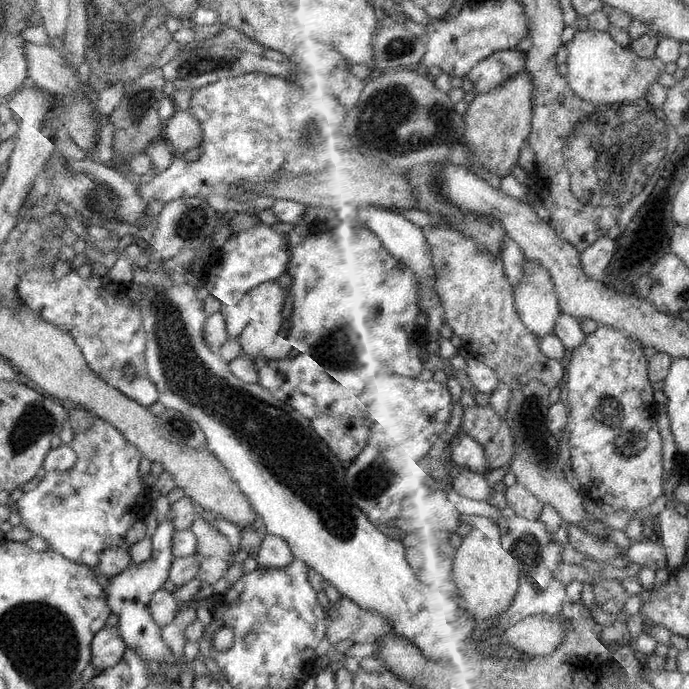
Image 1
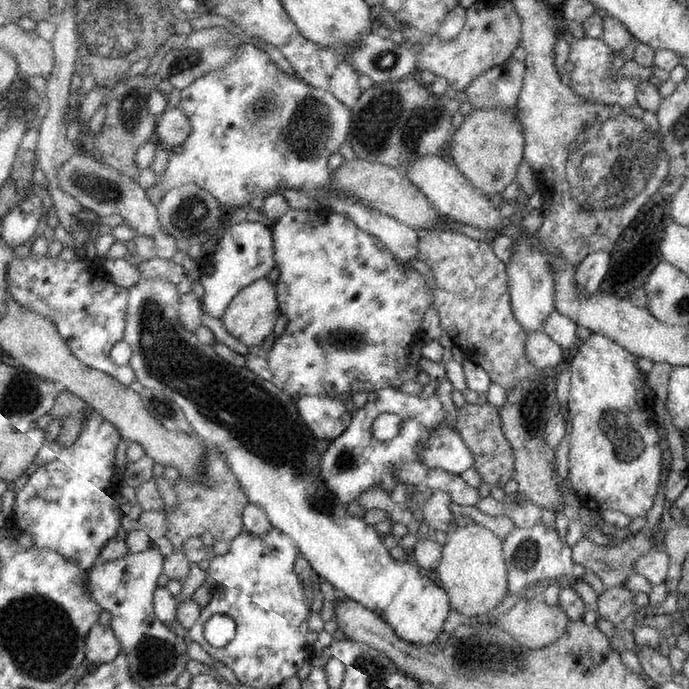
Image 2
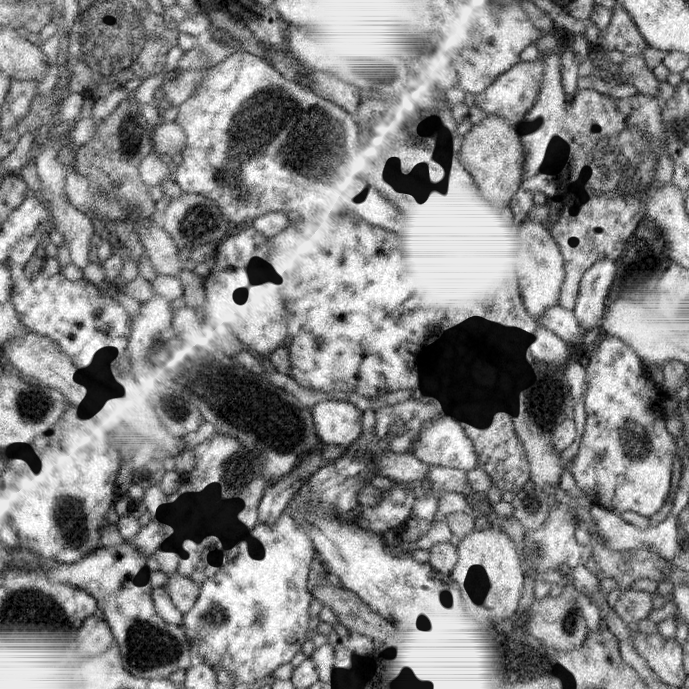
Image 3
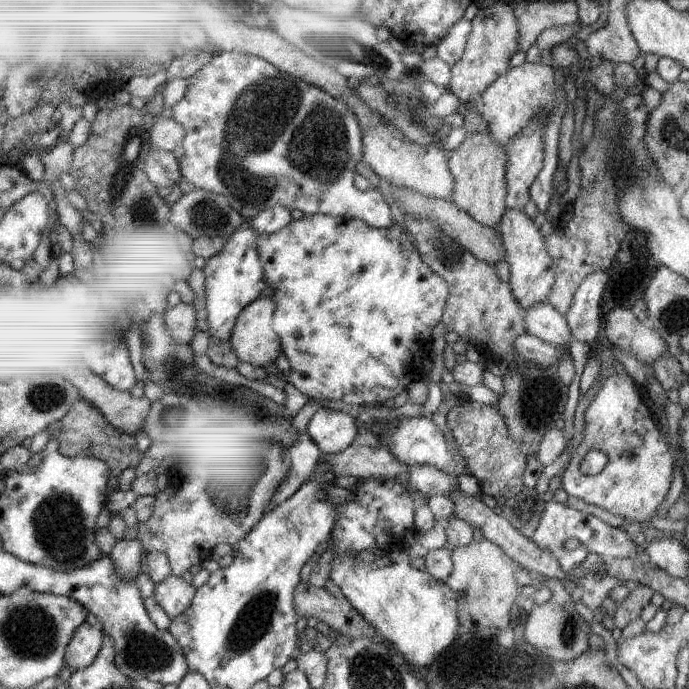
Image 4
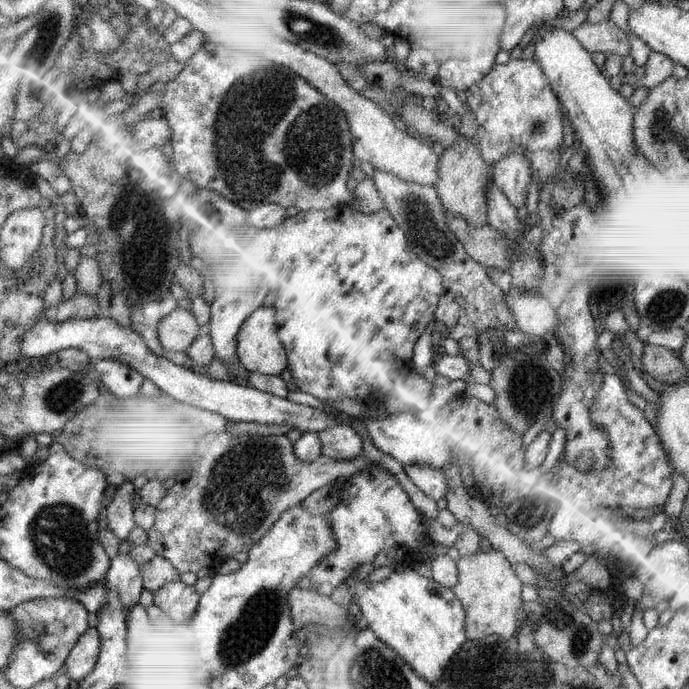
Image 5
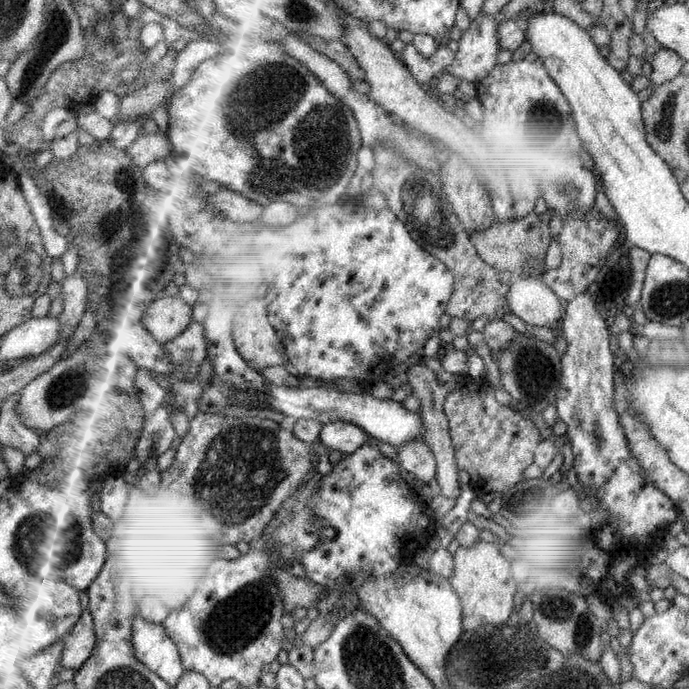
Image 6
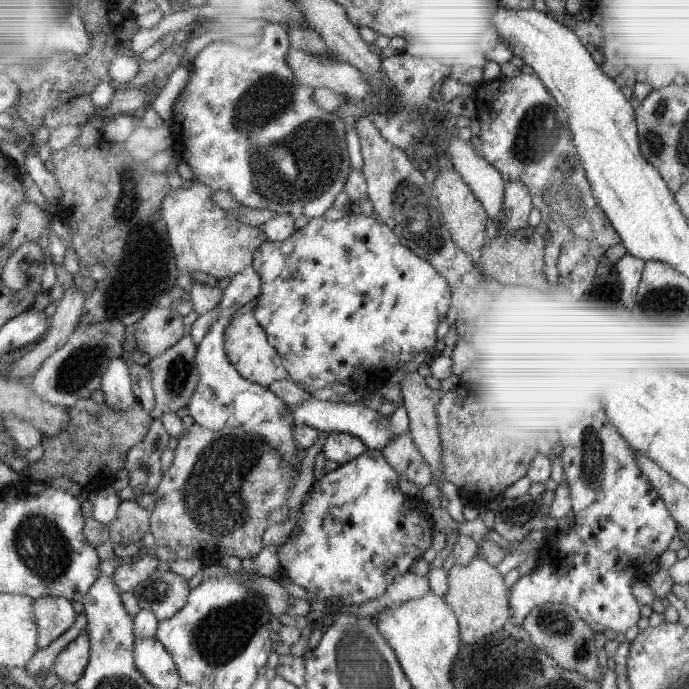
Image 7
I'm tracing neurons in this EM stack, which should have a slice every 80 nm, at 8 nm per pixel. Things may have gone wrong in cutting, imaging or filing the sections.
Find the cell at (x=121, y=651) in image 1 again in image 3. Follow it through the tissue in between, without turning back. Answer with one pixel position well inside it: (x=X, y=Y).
(x=96, y=637)

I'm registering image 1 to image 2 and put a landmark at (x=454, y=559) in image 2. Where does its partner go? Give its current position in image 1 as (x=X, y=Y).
(x=467, y=564)

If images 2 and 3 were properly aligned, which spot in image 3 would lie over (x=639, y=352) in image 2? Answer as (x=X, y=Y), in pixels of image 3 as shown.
(x=652, y=352)

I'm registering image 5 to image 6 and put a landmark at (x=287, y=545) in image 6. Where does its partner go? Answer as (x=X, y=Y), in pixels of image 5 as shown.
(x=289, y=559)

